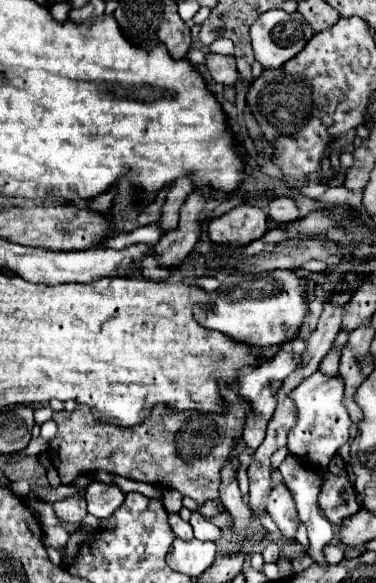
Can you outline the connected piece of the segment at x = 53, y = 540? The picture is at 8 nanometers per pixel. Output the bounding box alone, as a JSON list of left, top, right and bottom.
[43,527,69,549]

